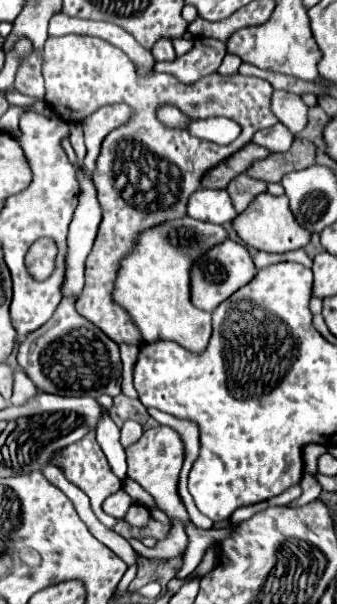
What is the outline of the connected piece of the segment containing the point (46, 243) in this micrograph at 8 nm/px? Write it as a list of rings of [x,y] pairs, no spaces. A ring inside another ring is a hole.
[[[41,238],[31,246],[25,262],[29,264],[29,270],[55,270],[55,256],[57,244],[49,238]]]

